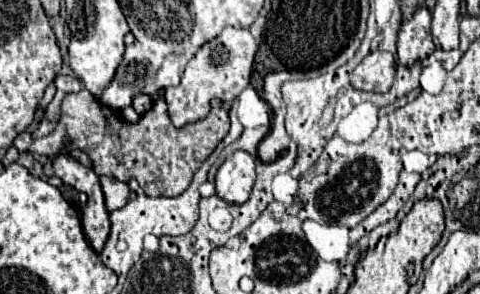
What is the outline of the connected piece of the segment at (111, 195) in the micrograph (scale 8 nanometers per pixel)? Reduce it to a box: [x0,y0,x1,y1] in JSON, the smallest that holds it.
[101,177,131,211]

